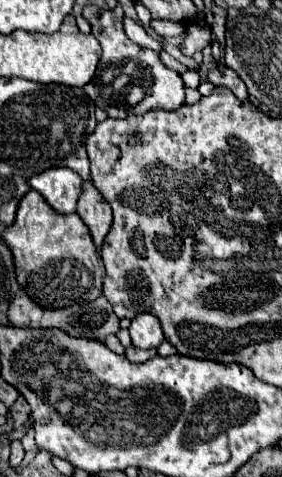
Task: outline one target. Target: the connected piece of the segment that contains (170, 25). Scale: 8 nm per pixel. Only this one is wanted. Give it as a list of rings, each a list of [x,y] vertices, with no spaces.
[[[152,21],[152,29],[160,35],[160,37],[174,37],[174,35],[182,35],[184,33],[184,23],[174,23],[174,21]]]

